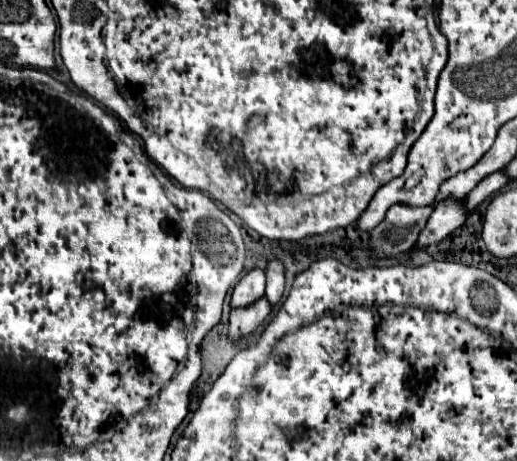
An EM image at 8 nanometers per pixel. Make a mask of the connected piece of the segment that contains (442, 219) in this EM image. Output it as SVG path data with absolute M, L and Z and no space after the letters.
M448 199L446 203L440 203L432 215L428 217L426 227L420 231L416 247L424 249L430 245L440 243L442 239L446 239L452 231L456 231L458 227L462 227L462 223L466 221L466 209L462 205L462 201L454 201Z

